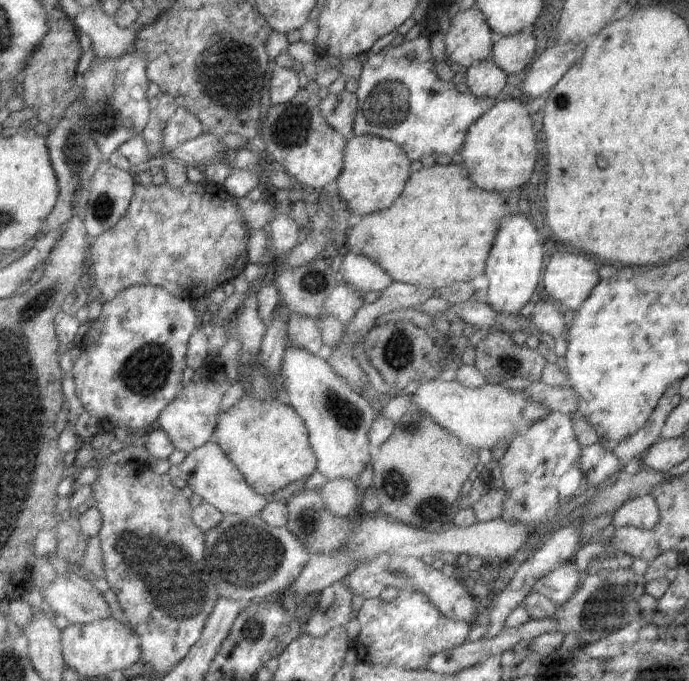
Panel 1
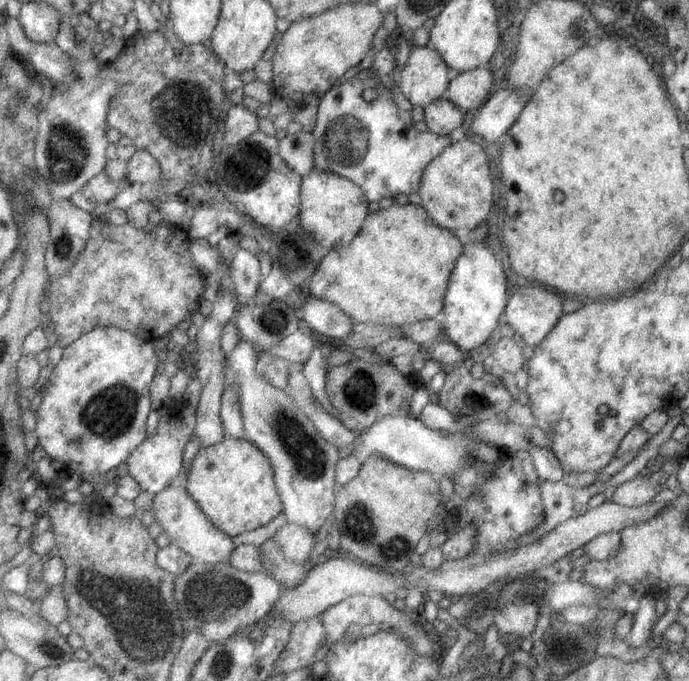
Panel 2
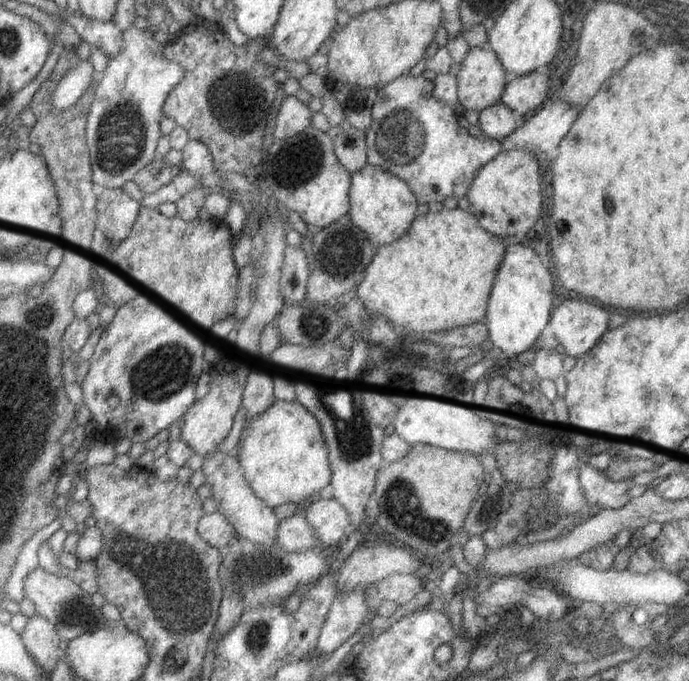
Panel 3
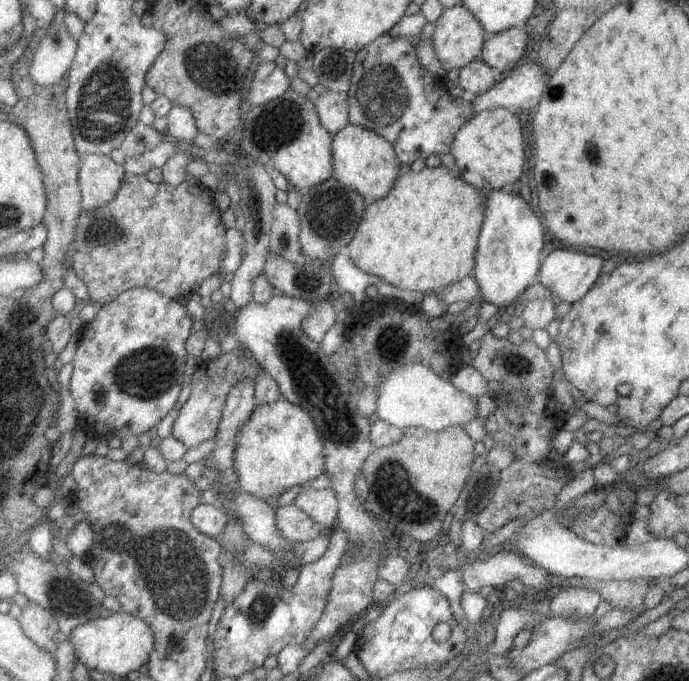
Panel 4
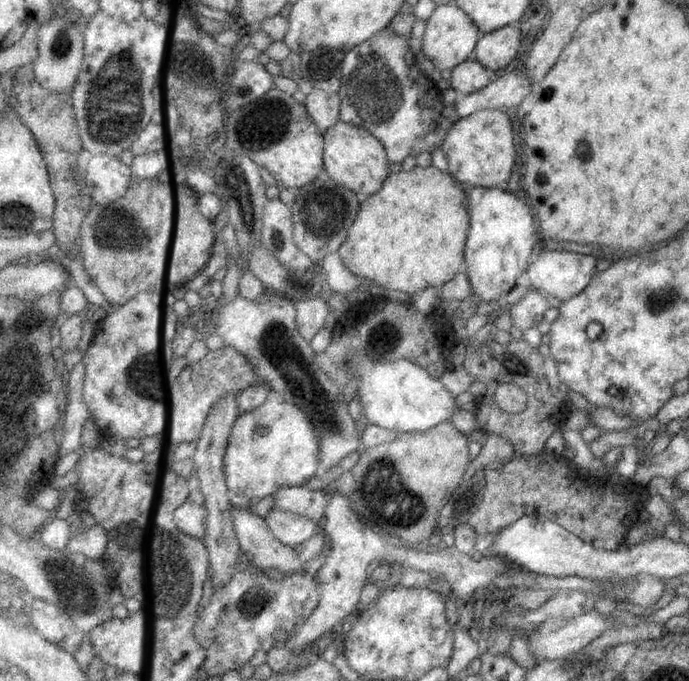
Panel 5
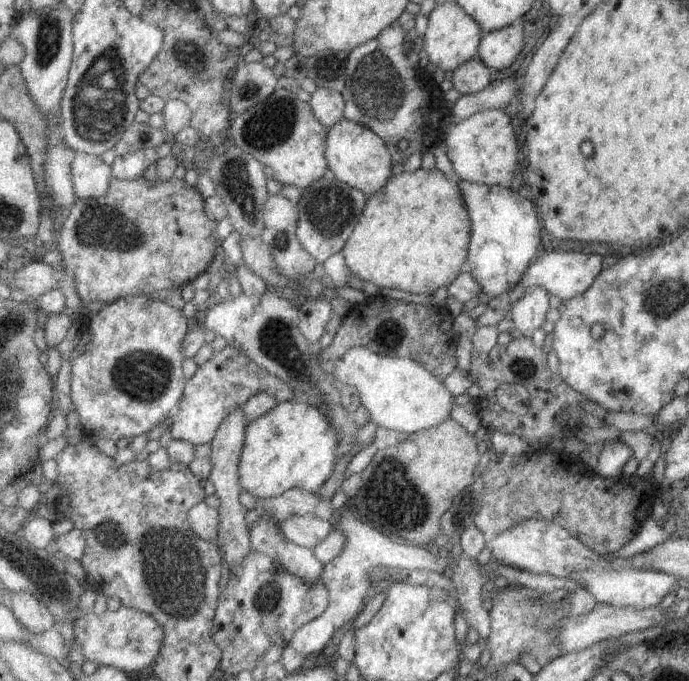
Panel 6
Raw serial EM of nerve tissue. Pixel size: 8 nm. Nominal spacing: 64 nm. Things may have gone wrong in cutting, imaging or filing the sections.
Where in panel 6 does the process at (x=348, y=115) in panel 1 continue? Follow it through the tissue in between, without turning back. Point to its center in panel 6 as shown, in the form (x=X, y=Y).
(x=329, y=107)

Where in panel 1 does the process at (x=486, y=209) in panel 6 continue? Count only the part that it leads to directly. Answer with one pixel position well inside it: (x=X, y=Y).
(x=513, y=270)

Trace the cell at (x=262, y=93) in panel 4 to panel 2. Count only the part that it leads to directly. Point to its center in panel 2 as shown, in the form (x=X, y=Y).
(x=243, y=124)

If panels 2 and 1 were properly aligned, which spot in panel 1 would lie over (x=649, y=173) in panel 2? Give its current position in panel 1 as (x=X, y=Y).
(x=688, y=137)

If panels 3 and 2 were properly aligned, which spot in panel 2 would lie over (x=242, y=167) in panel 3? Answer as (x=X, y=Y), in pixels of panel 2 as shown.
(x=189, y=174)

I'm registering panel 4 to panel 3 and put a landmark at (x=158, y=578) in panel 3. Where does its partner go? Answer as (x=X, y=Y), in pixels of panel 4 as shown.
(x=155, y=566)

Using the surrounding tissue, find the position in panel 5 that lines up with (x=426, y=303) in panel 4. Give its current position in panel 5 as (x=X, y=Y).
(x=419, y=303)

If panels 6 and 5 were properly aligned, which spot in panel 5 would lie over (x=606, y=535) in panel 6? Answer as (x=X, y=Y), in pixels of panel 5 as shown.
(x=603, y=535)

